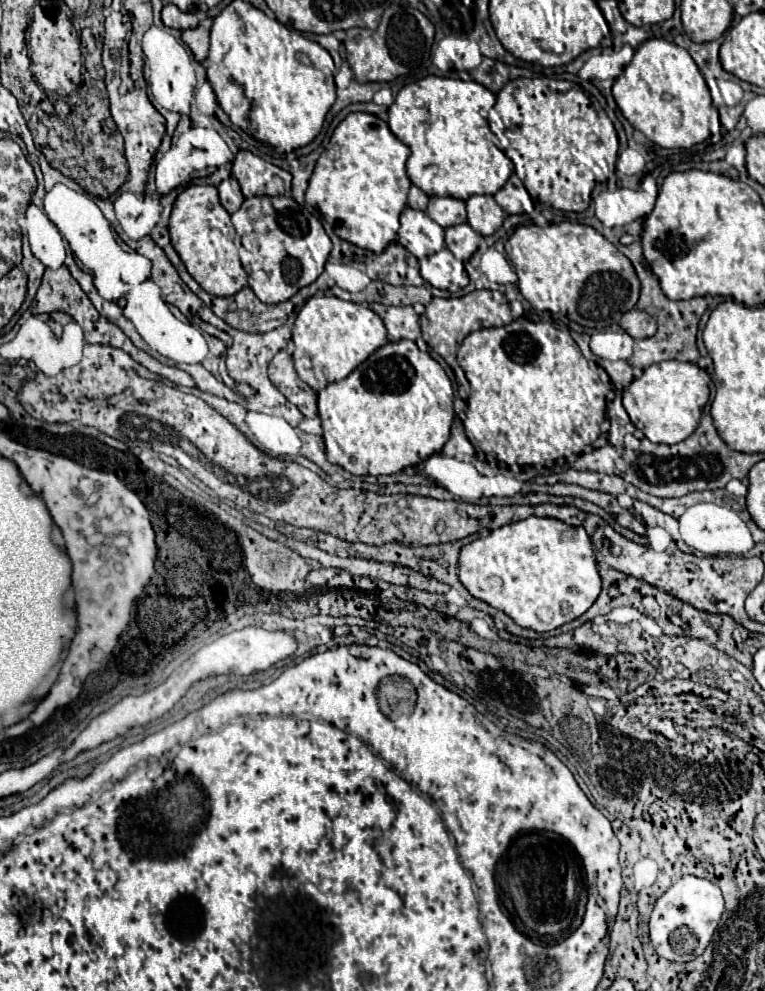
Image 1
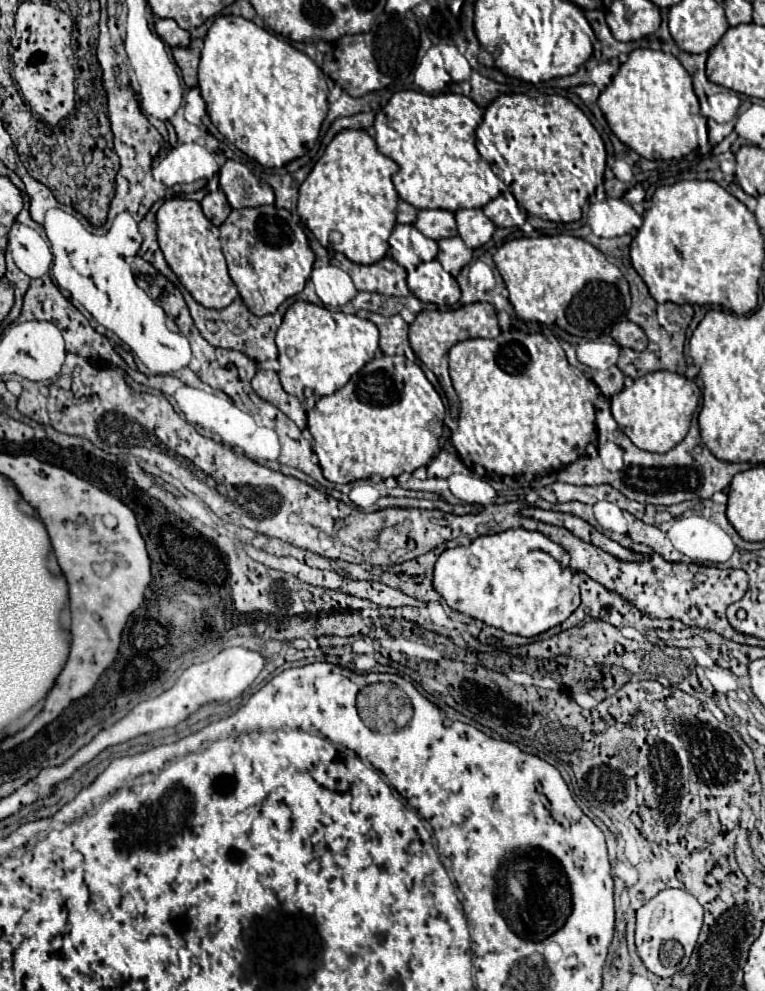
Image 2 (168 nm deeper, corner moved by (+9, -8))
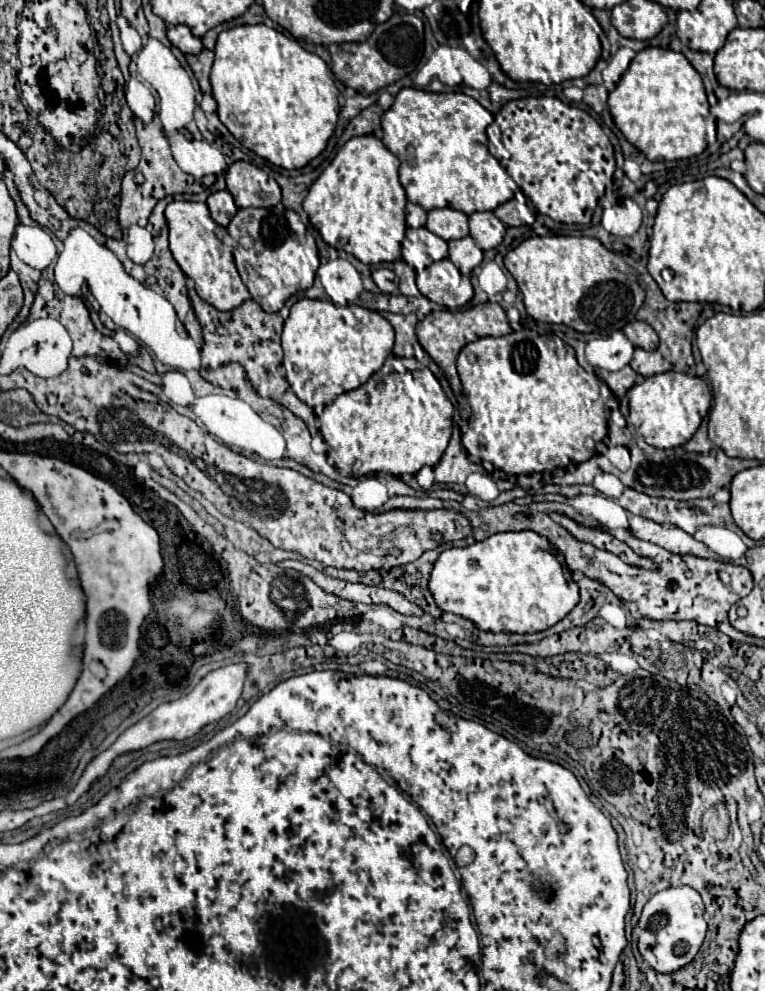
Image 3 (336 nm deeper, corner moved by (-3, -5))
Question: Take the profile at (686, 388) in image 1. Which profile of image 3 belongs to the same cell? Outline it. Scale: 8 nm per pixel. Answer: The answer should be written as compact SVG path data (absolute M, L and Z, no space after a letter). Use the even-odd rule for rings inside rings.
M675 371L647 377L643 383L633 385L625 397L629 403L627 421L639 435L643 435L645 443L657 449L673 449L691 439L703 417L709 413L713 399L709 385L701 377Z

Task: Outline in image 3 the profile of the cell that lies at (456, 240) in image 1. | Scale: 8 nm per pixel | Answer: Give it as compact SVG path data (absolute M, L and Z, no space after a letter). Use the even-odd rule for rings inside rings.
M463 237L449 243L449 259L463 275L471 275L471 271L483 261L483 251L473 243L471 237Z

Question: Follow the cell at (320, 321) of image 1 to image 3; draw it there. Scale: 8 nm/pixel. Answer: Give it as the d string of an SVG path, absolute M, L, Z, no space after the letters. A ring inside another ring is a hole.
M301 299L291 307L281 333L285 377L305 405L329 405L335 397L361 387L377 373L387 355L391 355L393 341L391 323L377 311L359 305L339 307L331 301Z

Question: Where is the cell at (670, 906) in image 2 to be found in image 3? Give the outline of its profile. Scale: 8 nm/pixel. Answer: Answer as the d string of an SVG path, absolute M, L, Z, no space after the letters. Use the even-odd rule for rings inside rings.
M685 885L659 891L647 901L635 929L639 933L639 953L651 969L657 973L673 973L693 961L707 933L707 921L703 913L705 907L701 895Z

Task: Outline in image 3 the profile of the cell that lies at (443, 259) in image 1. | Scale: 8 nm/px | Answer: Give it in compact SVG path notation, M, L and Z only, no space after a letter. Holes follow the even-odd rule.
M441 259L439 263L433 263L421 271L417 277L417 287L427 299L449 309L463 307L473 297L469 277L463 277L449 259Z

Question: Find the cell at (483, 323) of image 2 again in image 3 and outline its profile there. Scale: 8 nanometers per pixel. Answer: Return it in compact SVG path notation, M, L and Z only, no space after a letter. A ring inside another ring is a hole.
M489 302L485 305L475 305L475 307L469 307L469 309L461 309L461 311L445 311L445 309L443 311L431 311L429 315L425 315L423 321L417 323L415 333L417 333L417 339L419 339L421 347L431 355L431 359L443 369L445 377L449 379L449 385L451 385L451 389L455 393L455 399L457 399L459 415L463 419L469 419L471 417L471 407L467 403L467 397L461 393L461 381L459 381L459 375L457 375L457 369L455 369L457 355L459 355L463 345L467 345L475 339L503 337L503 335L511 333L506 312L499 307L499 304Z

